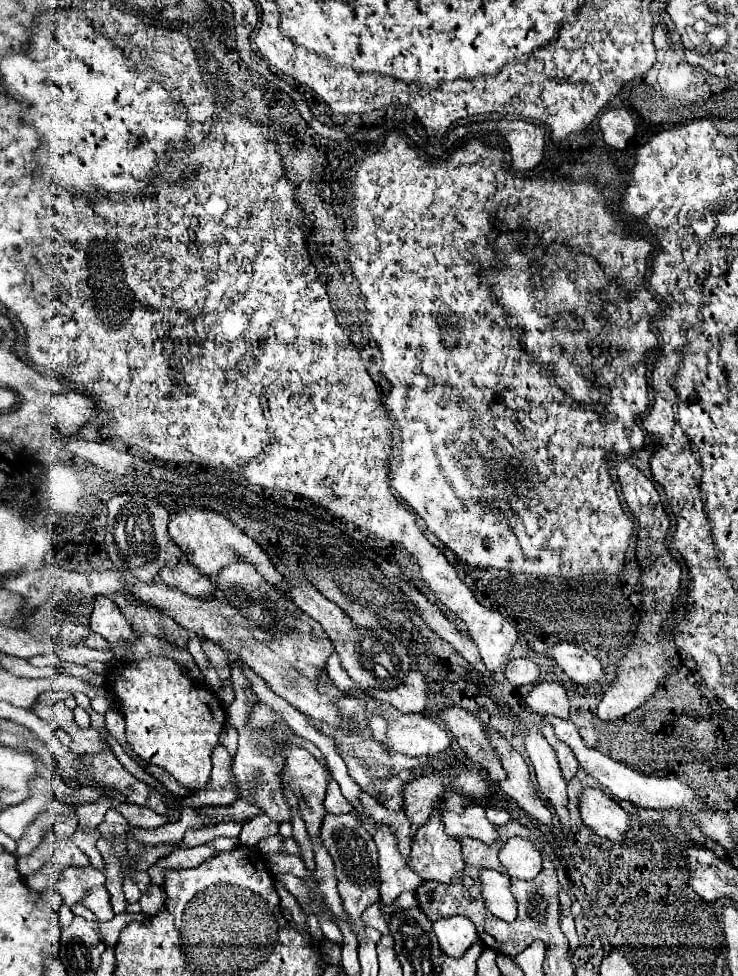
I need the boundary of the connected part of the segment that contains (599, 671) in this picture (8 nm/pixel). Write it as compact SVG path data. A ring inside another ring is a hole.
M558 643L552 649L556 663L564 669L564 673L576 683L590 687L598 685L604 679L604 667L598 657L586 653L582 647L574 643Z

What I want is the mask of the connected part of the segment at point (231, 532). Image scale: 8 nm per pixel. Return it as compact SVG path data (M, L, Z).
M182 507L180 511L176 511L172 517L170 517L170 523L168 523L168 533L170 537L174 539L174 543L186 553L188 561L192 565L196 565L200 569L200 573L204 575L216 575L224 565L244 557L248 559L250 563L254 563L260 571L260 575L272 583L274 587L278 587L280 591L288 591L282 575L272 567L268 555L260 549L260 545L250 539L242 529L238 529L228 517L216 513L216 511L206 511L206 509L196 509L196 507Z

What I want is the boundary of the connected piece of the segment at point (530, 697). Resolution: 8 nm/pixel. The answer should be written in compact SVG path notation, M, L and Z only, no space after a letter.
M556 683L536 685L526 695L526 703L538 715L556 715L560 719L570 719L570 701L562 685Z

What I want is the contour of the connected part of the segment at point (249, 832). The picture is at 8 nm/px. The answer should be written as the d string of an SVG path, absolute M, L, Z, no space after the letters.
M256 815L252 819L248 819L244 825L242 825L242 833L238 837L238 841L242 845L248 845L248 847L256 847L256 843L260 839L266 839L270 835L276 835L278 833L278 823L274 819L268 819L266 815Z

